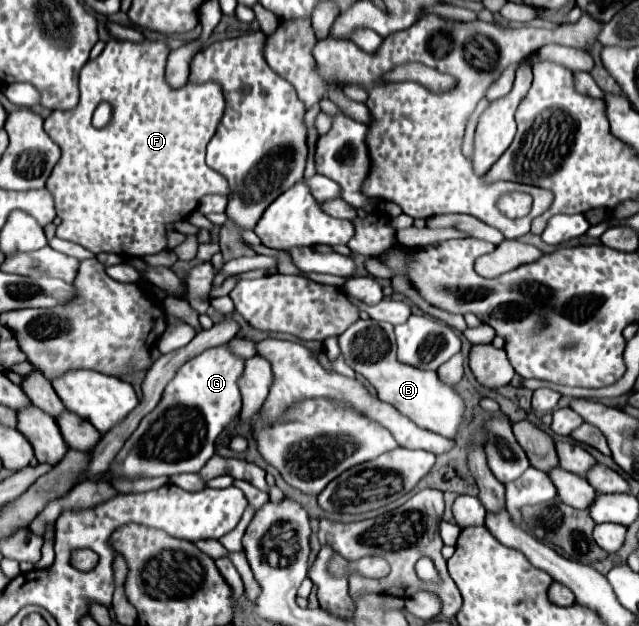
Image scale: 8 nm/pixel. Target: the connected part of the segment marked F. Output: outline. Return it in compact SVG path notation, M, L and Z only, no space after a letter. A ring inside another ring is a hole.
M110 40L106 44L106 48L102 50L102 54L94 60L94 62L86 62L86 66L80 70L80 102L76 108L72 110L54 110L46 120L44 120L44 130L48 132L48 136L60 146L62 150L62 158L58 160L58 164L54 166L46 188L50 190L52 198L54 198L54 206L56 206L56 214L62 220L60 226L56 228L56 236L62 240L70 240L76 242L80 246L84 246L90 252L114 252L123 258L140 258L148 256L148 254L158 254L162 250L168 248L168 240L166 240L166 226L178 220L184 220L190 216L190 212L196 210L198 202L208 196L208 194L220 194L220 196L230 196L230 186L226 182L226 178L222 174L218 174L216 170L212 170L204 158L206 158L206 144L210 142L210 138L216 134L216 126L222 120L222 114L226 110L226 98L224 98L224 90L218 82L202 82L202 84L192 84L186 82L182 88L172 88L166 82L166 62L170 56L170 48L164 42L156 42L156 40L142 40L142 42L128 42L128 40ZM100 102L108 102L112 106L112 118L106 124L106 128L94 128L92 126L92 114L96 110L96 106Z

